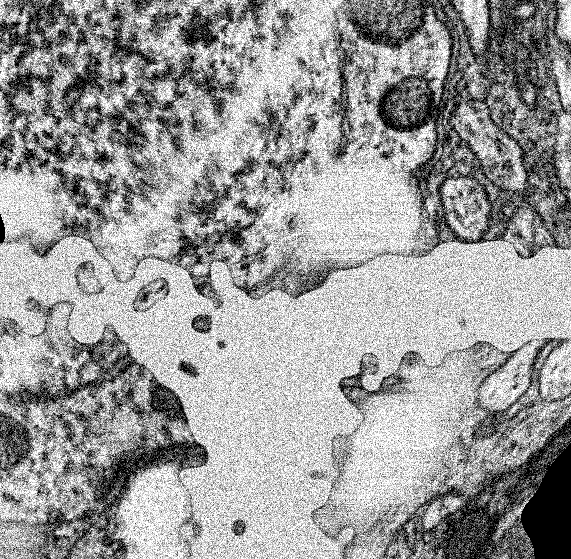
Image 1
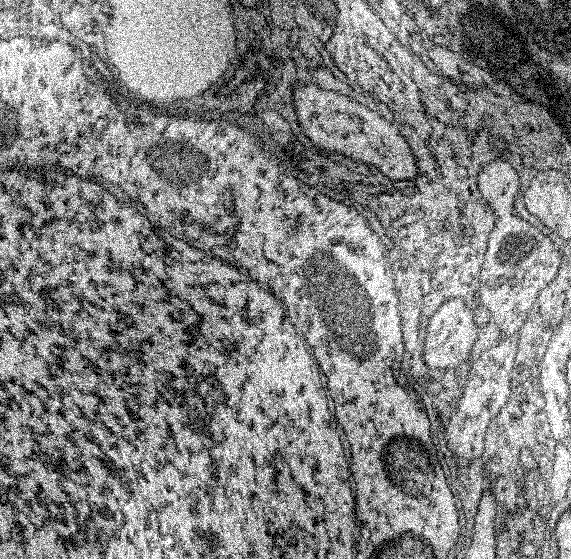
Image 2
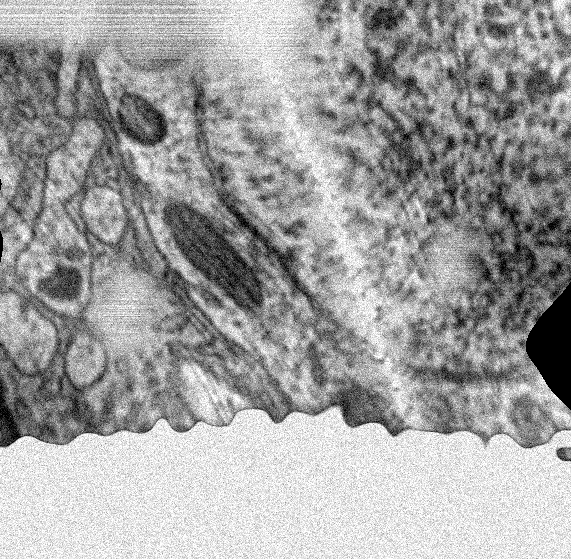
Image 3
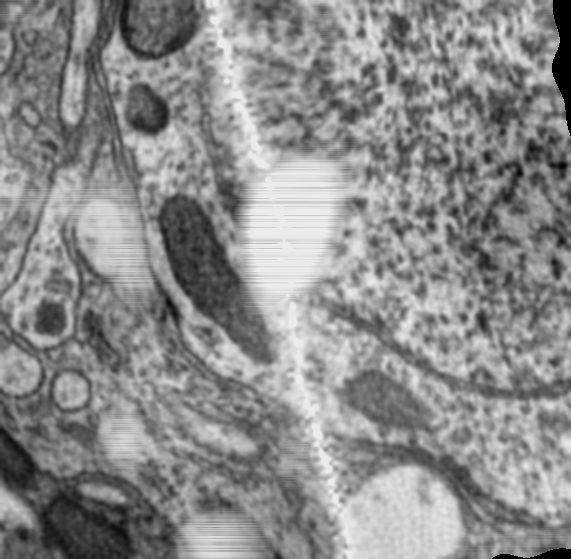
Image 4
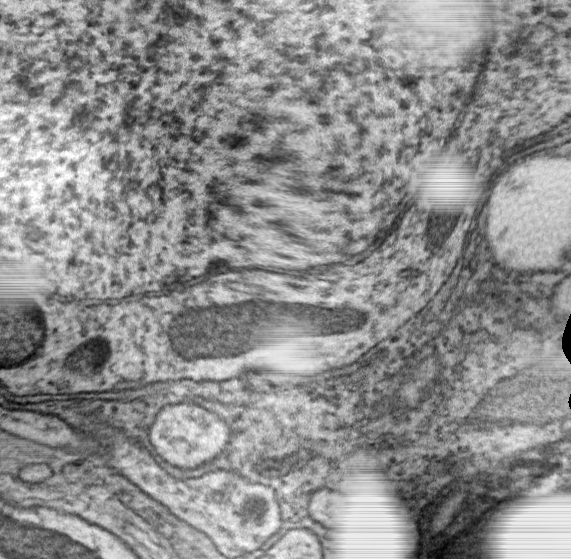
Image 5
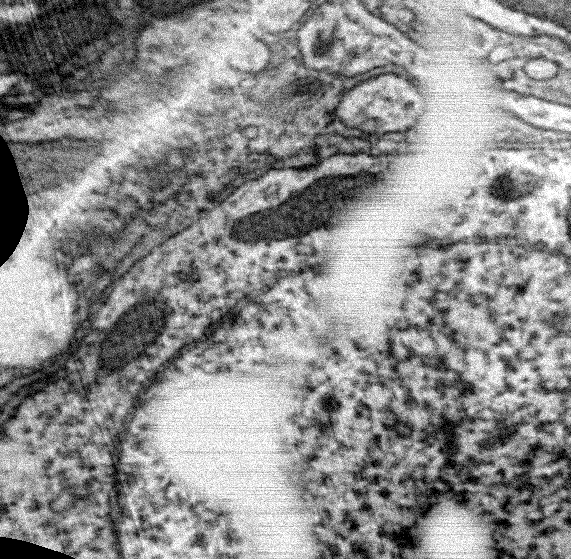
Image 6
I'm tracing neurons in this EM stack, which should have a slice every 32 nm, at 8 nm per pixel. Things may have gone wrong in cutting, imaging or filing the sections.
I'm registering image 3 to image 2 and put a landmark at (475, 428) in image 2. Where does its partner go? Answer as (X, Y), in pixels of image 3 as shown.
(78, 138)

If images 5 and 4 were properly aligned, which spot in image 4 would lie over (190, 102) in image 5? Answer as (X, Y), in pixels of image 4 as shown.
(431, 150)

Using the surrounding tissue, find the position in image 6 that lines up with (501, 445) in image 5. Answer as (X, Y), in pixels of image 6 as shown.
(51, 123)

